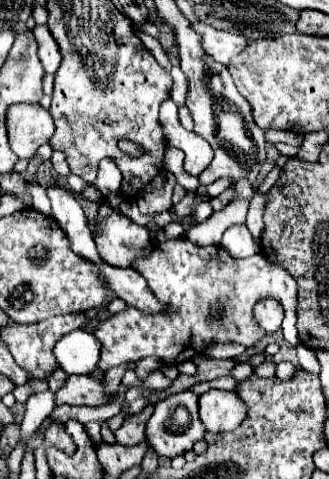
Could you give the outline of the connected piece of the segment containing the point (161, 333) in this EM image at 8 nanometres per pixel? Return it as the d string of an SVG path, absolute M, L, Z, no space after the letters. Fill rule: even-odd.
M184 237L174 239L174 241L164 241L164 243L160 243L158 249L154 249L154 253L150 253L150 257L142 257L142 261L134 261L132 269L138 269L138 273L142 273L142 277L148 281L148 287L152 287L152 293L166 305L166 311L164 311L164 313L158 313L158 315L146 315L146 313L142 313L142 311L138 311L138 309L134 309L134 307L128 307L126 311L116 313L116 315L112 315L110 319L102 321L102 323L98 325L98 329L94 331L96 339L102 343L102 359L100 359L100 363L98 363L98 369L110 369L110 367L116 367L116 365L122 365L122 363L140 361L140 359L150 357L150 355L158 357L158 359L164 361L166 365L178 365L178 363L182 363L182 361L192 359L196 353L202 353L204 347L206 347L210 341L234 341L234 343L242 343L244 347L252 347L252 329L250 329L250 327L244 329L244 327L246 327L246 325L252 325L252 309L254 309L254 305L256 305L256 293L270 293L270 297L280 299L282 303L286 301L288 305L290 305L290 299L296 299L296 281L290 277L290 273L286 273L282 267L278 267L278 265L274 265L272 261L268 261L264 255L252 255L252 257L248 257L248 259L232 259L222 247L198 247L198 245L190 243L190 241L186 241ZM214 309L220 311L220 317L212 317L212 315L210 315L210 311L214 311Z

